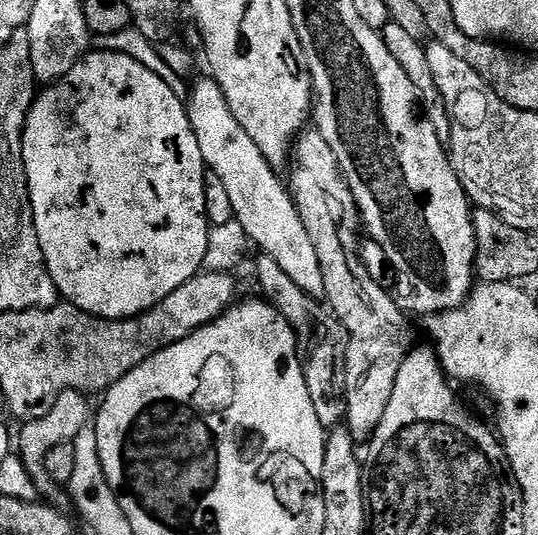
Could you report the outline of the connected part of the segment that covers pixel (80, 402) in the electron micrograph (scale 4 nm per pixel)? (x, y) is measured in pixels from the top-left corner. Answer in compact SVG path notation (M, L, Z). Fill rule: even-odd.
M75 389L64 391L56 399L56 403L52 403L48 415L23 424L21 426L22 430L16 433L17 456L22 458L28 475L32 475L32 483L36 483L39 494L55 507L65 506L68 497L64 492L63 486L56 484L48 475L46 456L48 455L48 451L52 451L52 447L73 442L75 435L80 430L87 428L88 422L92 417L92 405L90 409L90 405L86 401L89 401L87 394L77 393Z

